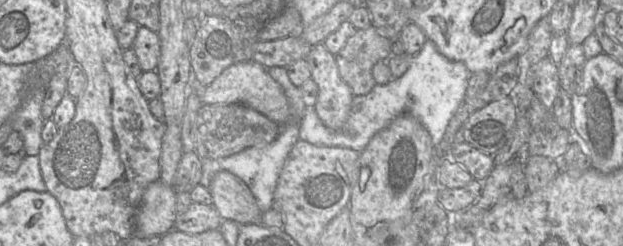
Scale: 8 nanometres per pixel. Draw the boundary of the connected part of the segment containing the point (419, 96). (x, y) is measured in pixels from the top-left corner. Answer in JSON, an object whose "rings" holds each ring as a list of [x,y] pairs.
{"rings":[[[427,39],[421,50],[410,58],[409,68],[401,77],[392,78],[384,85],[376,84],[368,94],[353,97],[350,115],[340,129],[327,128],[314,106],[306,106],[299,122],[299,139],[316,146],[350,148],[362,152],[376,133],[399,115],[408,113],[424,126],[436,147],[443,139],[450,119],[465,99],[469,74],[462,62],[447,59]]]}

